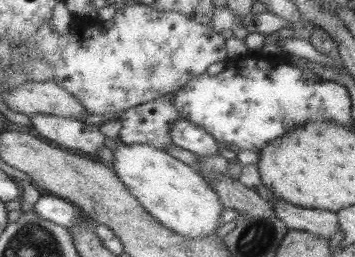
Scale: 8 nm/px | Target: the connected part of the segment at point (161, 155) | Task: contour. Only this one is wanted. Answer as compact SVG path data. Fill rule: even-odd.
M111 144L113 160L110 166L129 188L131 195L165 227L189 239L215 234L224 205L220 196L190 165L175 159L165 150L147 144Z

